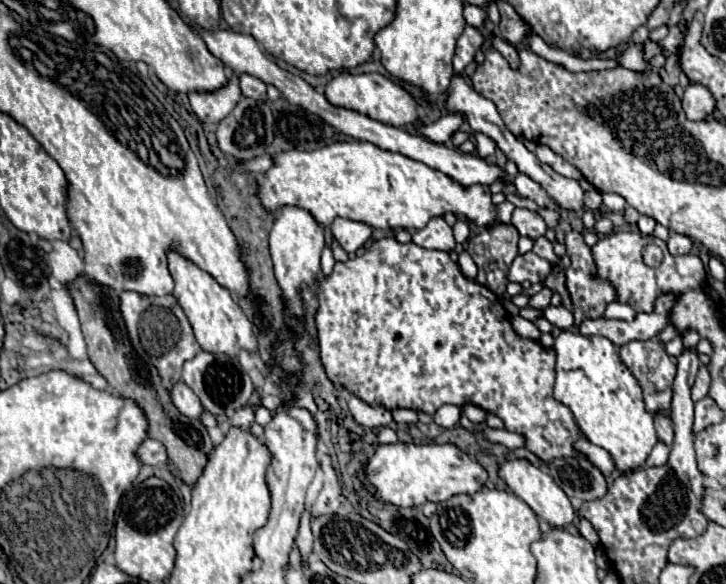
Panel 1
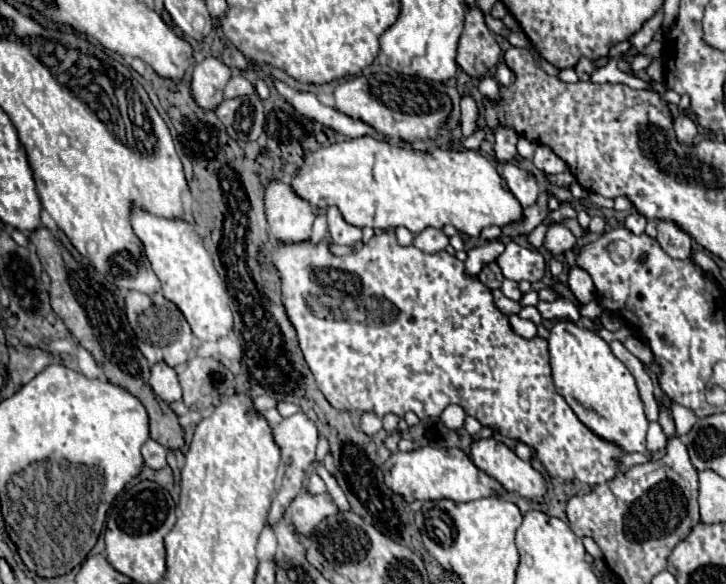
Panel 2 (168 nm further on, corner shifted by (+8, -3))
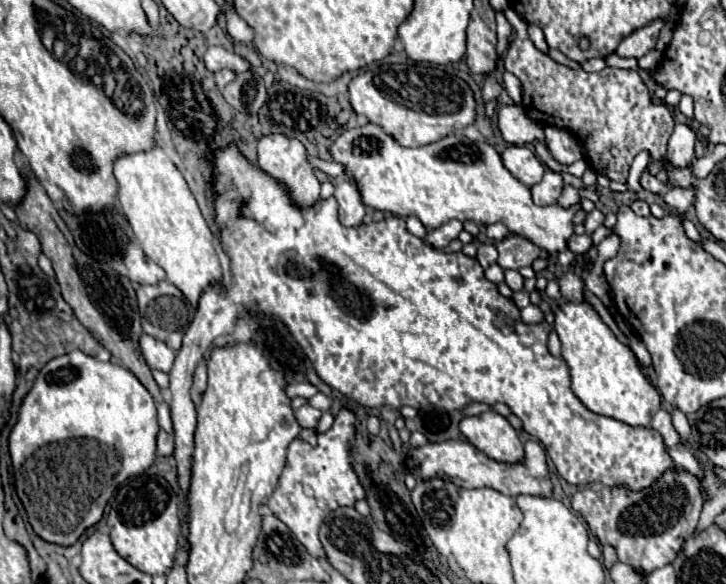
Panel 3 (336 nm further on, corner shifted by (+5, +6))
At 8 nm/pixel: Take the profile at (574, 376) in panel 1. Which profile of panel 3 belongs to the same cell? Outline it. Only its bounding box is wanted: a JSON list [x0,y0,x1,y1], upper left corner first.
[555,303,661,427]

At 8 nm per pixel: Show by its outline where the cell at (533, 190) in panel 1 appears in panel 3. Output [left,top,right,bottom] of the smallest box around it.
[501,145,545,187]

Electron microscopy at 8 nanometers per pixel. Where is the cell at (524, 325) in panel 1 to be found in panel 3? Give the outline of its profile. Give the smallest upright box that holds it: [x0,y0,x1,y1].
[521,305,543,323]

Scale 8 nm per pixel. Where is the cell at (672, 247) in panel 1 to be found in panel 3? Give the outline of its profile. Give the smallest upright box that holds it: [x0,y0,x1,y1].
[663,189,693,221]

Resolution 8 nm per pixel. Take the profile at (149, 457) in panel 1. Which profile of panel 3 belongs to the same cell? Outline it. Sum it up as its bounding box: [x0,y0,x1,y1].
[157,429,175,457]

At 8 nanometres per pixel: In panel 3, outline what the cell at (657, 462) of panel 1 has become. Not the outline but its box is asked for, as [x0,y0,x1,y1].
[668,445,703,481]

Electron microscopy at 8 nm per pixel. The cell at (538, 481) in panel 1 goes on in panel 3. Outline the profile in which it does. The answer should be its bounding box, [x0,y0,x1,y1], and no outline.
[459,411,525,463]

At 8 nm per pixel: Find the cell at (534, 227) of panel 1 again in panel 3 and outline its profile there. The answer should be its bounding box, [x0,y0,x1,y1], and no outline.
[531,169,563,205]

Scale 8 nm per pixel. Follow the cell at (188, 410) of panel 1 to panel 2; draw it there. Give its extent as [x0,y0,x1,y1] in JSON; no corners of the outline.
[150,362,182,404]

